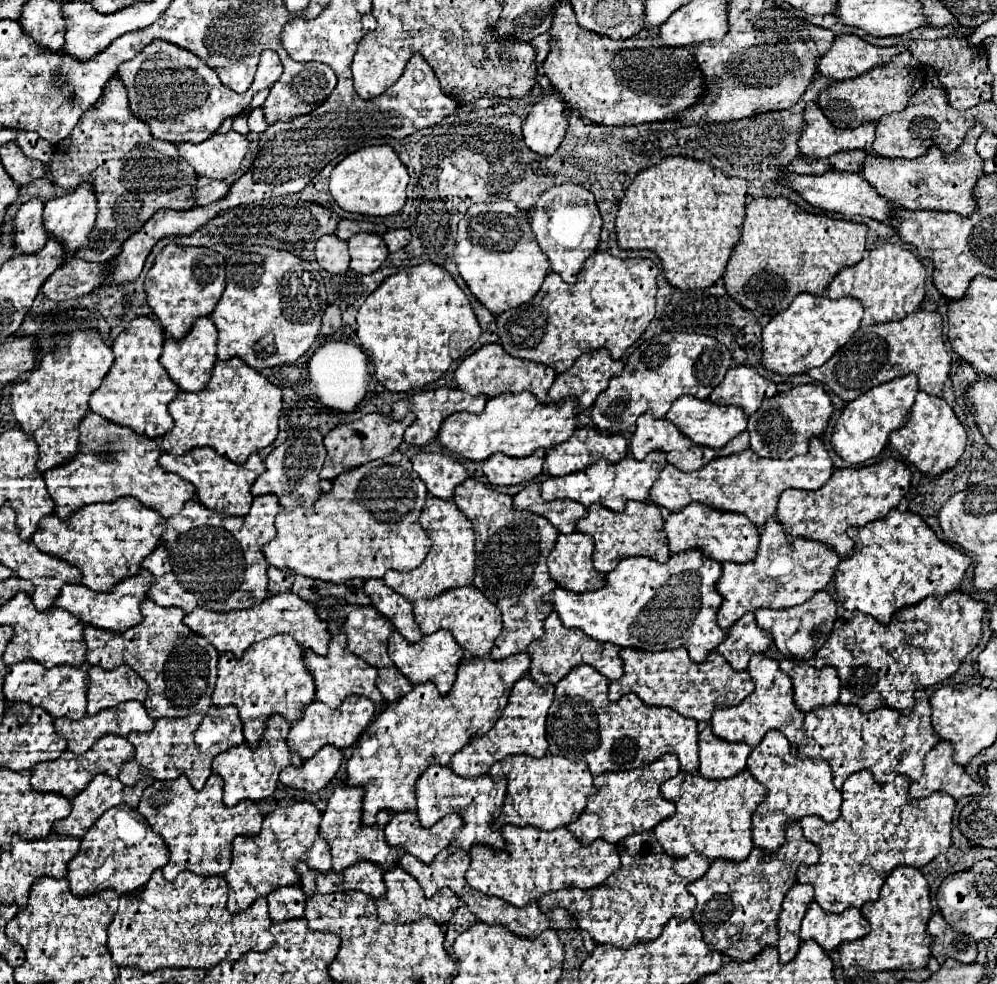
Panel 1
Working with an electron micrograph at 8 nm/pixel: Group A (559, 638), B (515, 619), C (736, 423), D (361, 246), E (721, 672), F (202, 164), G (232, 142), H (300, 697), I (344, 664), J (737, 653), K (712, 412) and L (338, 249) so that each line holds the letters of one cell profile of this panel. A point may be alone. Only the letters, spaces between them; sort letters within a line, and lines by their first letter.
A
B
C K
D
E
F G
H
I
J
L

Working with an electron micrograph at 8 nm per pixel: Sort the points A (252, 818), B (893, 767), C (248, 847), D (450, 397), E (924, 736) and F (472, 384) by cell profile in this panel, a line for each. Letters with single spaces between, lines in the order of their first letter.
A
B E
C
D
F

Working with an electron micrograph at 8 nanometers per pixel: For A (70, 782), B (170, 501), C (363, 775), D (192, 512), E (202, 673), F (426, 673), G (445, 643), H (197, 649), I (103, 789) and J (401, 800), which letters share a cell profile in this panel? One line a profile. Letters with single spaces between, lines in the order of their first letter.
A
B
C J
D
E H
F G
I

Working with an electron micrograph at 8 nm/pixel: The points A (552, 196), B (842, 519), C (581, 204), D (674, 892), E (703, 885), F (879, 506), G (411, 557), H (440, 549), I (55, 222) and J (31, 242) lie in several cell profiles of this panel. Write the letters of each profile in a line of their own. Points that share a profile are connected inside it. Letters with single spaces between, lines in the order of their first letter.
A C
B F
D
E
G
H
I
J

